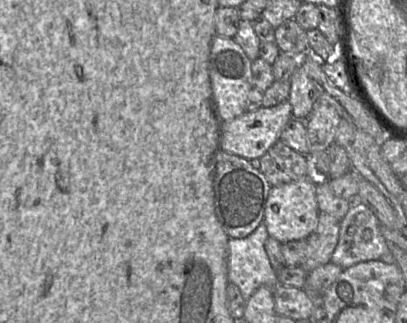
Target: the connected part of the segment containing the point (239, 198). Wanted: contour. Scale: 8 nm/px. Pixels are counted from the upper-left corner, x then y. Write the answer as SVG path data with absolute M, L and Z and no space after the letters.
M217 150L213 177L215 214L229 238L245 238L263 222L271 187L263 173L250 160Z

